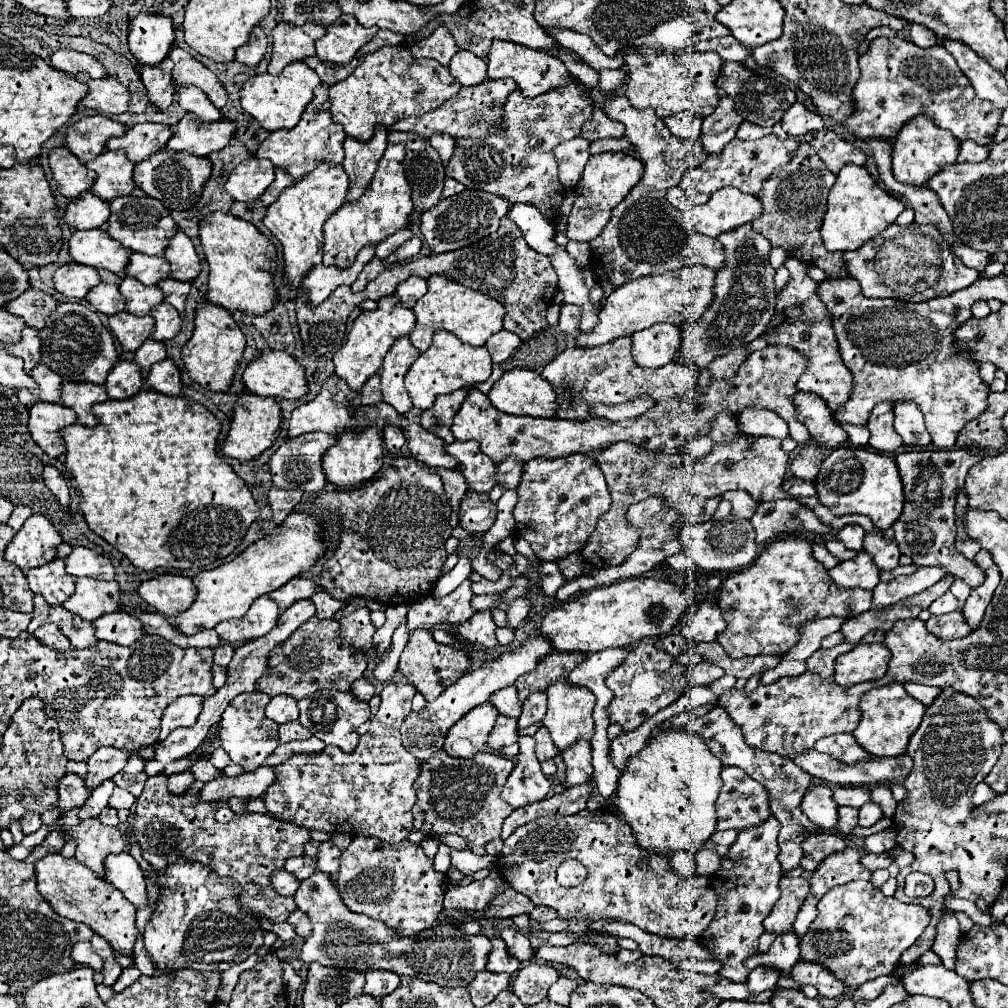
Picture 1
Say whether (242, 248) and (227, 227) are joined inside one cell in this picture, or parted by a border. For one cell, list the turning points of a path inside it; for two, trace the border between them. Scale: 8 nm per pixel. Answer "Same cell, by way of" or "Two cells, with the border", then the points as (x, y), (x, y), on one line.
Same cell, by way of (230, 239)

